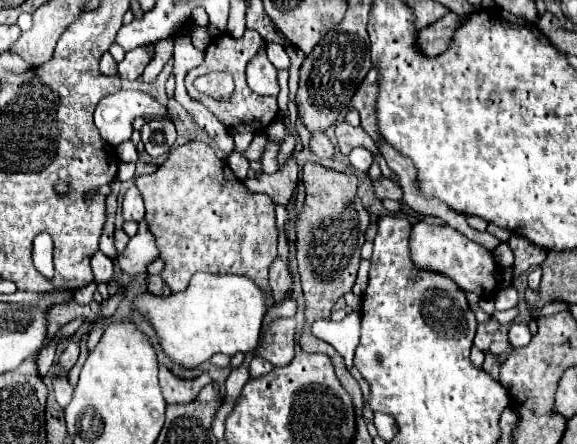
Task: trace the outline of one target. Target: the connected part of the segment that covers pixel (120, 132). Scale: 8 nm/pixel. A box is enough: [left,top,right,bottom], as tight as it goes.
[95,90,165,146]

